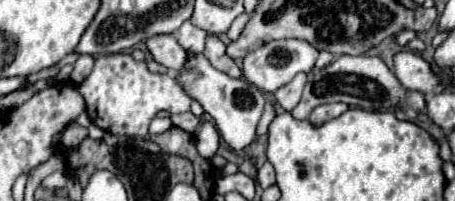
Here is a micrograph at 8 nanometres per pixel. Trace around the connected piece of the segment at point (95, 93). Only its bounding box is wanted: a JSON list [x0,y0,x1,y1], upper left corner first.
[79,53,191,137]

